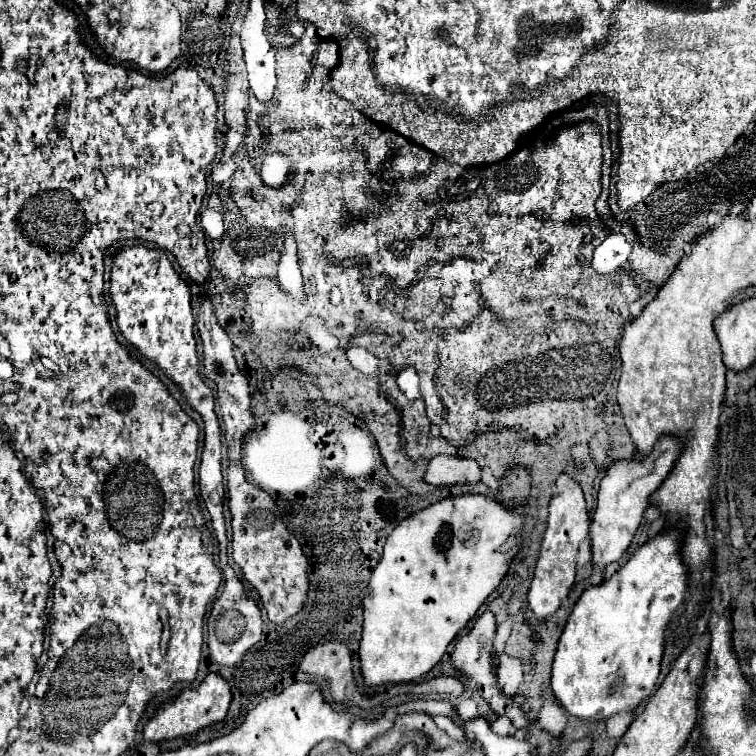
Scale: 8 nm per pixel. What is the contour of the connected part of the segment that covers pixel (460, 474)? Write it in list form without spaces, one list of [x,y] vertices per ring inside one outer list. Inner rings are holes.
[[[435,455],[427,465],[423,481],[437,487],[449,487],[449,485],[463,485],[463,483],[475,485],[479,483],[479,477],[481,471],[477,461],[455,457],[455,455]]]

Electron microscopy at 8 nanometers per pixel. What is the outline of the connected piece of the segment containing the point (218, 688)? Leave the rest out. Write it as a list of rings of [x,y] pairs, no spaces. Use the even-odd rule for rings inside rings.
[[[209,673],[199,687],[185,689],[173,703],[163,703],[157,715],[145,725],[145,739],[147,741],[161,741],[161,739],[175,739],[181,735],[195,733],[211,723],[223,721],[231,703],[231,687],[223,677],[217,673]]]

